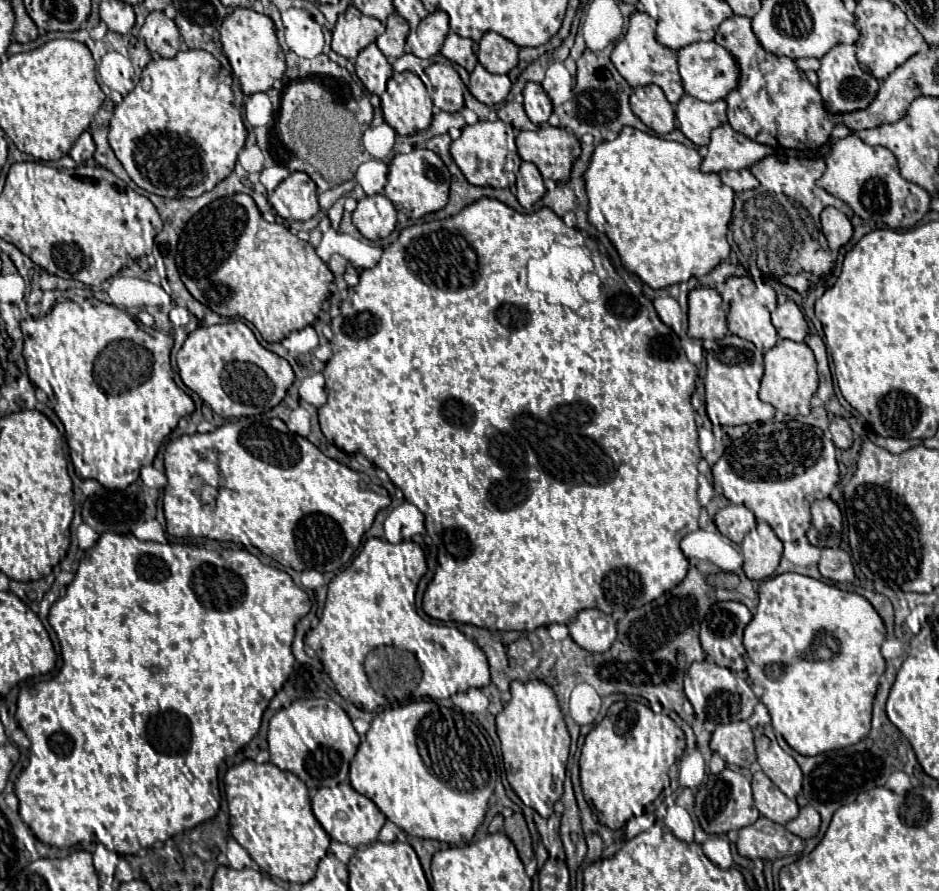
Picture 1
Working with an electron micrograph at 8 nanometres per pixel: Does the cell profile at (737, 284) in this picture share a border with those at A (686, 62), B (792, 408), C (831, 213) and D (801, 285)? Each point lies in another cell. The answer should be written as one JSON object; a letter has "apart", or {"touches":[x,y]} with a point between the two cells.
{"A":"apart","B":{"touches":[772,346]},"C":"apart","D":"apart"}

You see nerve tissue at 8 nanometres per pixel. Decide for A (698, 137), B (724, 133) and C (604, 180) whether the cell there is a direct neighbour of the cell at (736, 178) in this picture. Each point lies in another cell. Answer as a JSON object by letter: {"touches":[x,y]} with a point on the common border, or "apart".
{"A":"apart","B":{"touches":[733,169]},"C":{"touches":[726,184]}}

